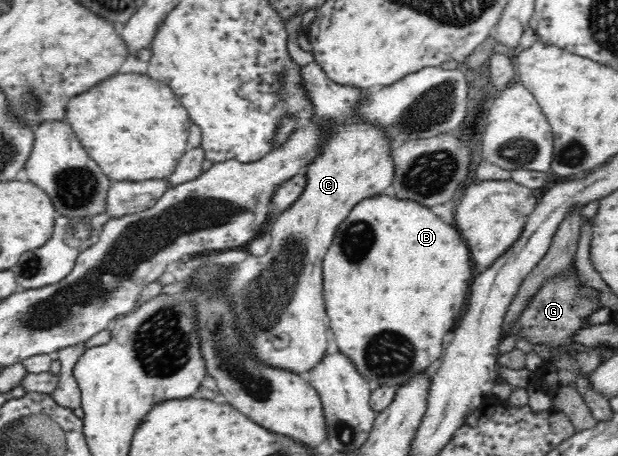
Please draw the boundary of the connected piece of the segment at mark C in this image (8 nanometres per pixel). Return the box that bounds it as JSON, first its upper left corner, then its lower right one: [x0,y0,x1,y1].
[227,61,395,372]

